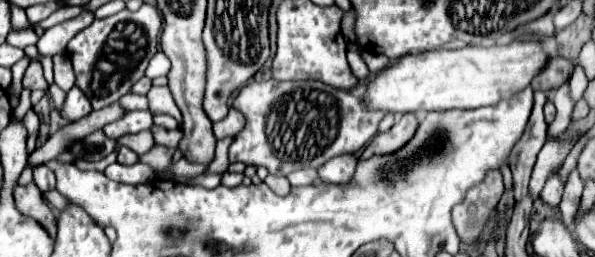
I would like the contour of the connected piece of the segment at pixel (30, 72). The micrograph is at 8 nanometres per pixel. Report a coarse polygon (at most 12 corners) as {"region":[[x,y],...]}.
{"region":[[30,61],[22,85],[28,89],[46,89],[40,61]]}

